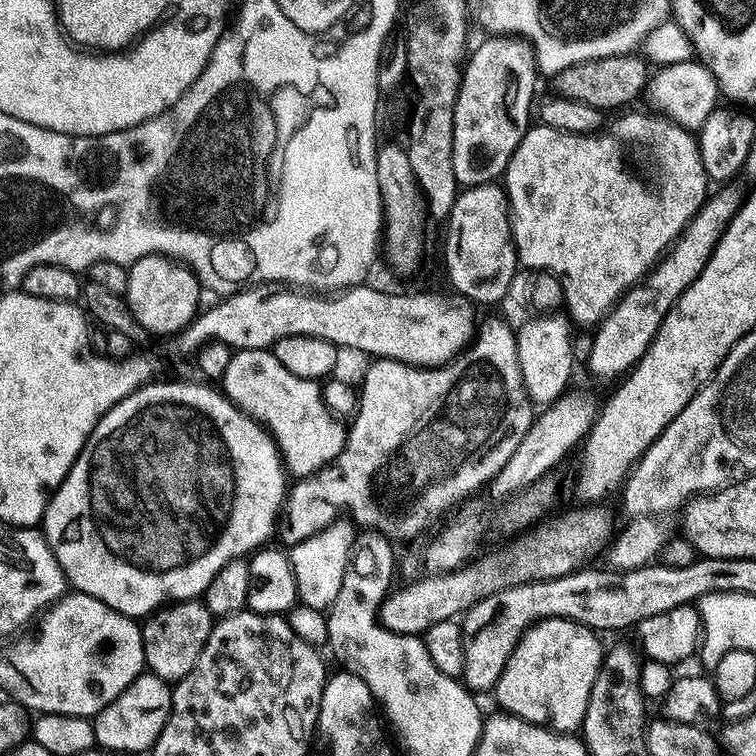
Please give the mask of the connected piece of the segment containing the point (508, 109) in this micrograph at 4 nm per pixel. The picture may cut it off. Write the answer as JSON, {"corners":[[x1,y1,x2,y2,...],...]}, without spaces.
{"corners":[[484,38,480,45,471,49,470,55,467,57,464,65,464,77,460,79,460,89,458,90,458,98,454,106,454,138,452,139,452,157,454,158,454,176,456,183,460,186,471,186,473,184,491,184,499,181,504,175,504,171,508,168,510,158,514,154,514,150,522,142,522,138,528,133,530,127,530,117,534,112,534,99,532,95,536,92,536,76,538,77,538,69,536,66,536,57,532,55,531,47,518,38]]}

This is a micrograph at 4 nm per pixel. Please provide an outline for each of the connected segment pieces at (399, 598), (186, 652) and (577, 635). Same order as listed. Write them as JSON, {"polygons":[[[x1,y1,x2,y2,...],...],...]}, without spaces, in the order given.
{"polygons":[[[465,566,454,572,427,575,426,580,408,584,398,592,391,591,380,605,378,619,391,632,420,636,430,626,434,626,434,622,459,617,477,603,476,596,480,597,483,589,479,580,480,571,479,567]],[[203,599,177,600,165,603,143,621,140,633,144,639,144,662,151,675,169,682,181,680,190,670,206,642,214,623,212,611]],[[550,616,547,620,537,620,532,627,527,628,524,631,524,636,514,646,514,650,510,654,510,658,506,662,506,666,502,670,502,674,498,678,494,689,494,695,496,700,501,704,503,711,509,716,517,716,522,718,526,722,531,724,539,724,541,726,547,726,552,729,553,732,559,732,561,734,572,734,577,731,583,725,584,715,586,714,586,706,590,702,590,690,594,690,594,682,598,678,600,673,600,665,604,663,604,657,606,655,605,649,600,649,601,637,597,635,591,628,587,628,584,624,579,624,573,620,564,620,561,616]]]}

